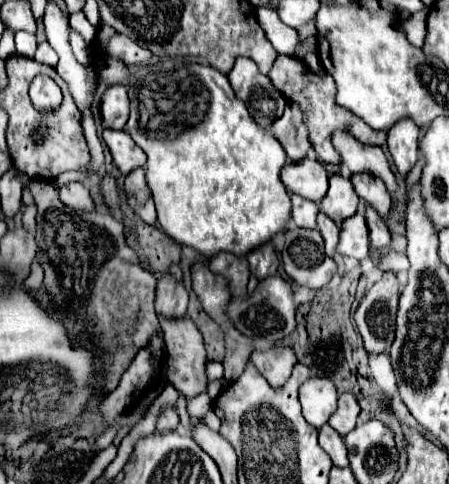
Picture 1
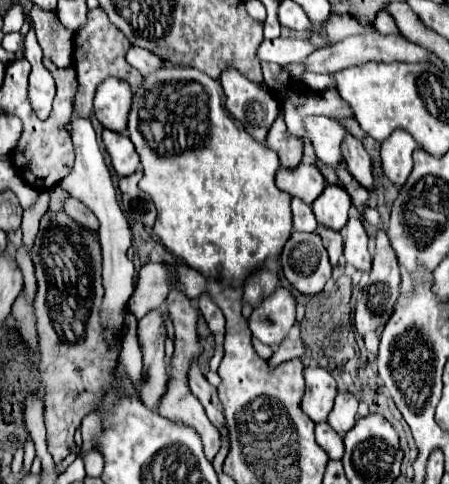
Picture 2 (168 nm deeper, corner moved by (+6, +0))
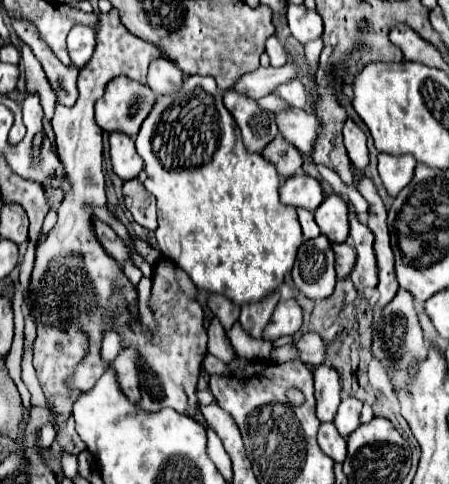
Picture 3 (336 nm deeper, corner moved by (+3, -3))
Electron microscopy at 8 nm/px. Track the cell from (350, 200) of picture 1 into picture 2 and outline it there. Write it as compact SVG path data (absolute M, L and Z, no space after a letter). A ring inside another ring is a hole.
M327 184L321 196L315 200L315 218L319 224L333 230L341 230L347 224L347 212L351 198L339 184Z

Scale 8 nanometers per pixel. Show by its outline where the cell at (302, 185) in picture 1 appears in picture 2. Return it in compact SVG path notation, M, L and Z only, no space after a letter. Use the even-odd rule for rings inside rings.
M299 164L289 170L279 170L275 184L279 190L311 204L325 188L325 178L313 164Z

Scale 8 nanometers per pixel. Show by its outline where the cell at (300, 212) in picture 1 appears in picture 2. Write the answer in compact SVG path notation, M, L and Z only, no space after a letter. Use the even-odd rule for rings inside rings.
M301 198L291 200L291 210L293 210L293 228L299 232L315 232L317 220L309 204L305 204Z

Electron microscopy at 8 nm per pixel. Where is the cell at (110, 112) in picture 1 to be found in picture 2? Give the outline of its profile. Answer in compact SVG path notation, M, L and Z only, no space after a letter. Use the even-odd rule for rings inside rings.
M107 78L95 94L95 116L103 128L113 132L127 132L125 118L129 114L131 86L119 78Z

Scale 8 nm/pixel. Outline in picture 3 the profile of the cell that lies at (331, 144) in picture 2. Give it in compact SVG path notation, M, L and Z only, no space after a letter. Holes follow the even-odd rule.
M290 107L288 111L276 113L276 125L280 135L292 143L300 153L308 155L316 141L318 121L314 113L306 113L302 109Z

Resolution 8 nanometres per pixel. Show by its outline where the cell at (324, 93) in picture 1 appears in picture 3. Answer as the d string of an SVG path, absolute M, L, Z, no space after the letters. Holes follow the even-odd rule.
M272 35L265 43L266 53L270 55L270 63L272 67L280 67L286 63L286 51L284 47L280 45L279 38L276 35Z

